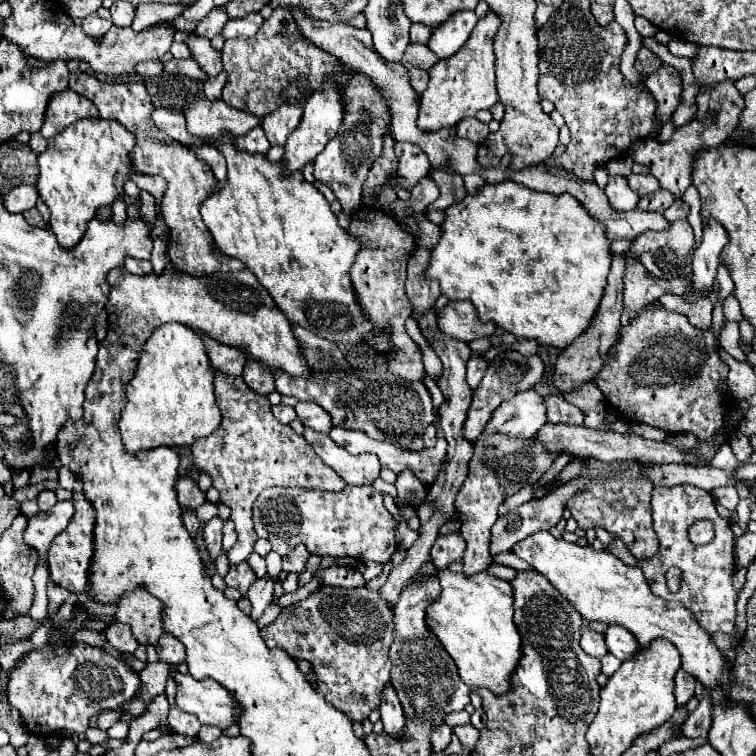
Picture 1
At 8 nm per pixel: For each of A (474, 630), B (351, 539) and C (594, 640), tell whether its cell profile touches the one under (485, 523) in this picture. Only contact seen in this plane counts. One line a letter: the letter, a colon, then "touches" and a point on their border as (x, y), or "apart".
A: touches (473, 573)
B: apart
C: apart

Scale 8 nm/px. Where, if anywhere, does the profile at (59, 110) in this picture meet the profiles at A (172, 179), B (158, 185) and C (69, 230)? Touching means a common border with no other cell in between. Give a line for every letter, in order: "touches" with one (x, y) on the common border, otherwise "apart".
A: touches (87, 98)
B: apart
C: touches (71, 124)

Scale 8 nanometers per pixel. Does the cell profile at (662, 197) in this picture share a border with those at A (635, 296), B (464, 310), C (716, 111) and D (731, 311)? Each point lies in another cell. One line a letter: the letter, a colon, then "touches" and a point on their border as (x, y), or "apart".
A: apart
B: apart
C: touches (670, 191)
D: apart

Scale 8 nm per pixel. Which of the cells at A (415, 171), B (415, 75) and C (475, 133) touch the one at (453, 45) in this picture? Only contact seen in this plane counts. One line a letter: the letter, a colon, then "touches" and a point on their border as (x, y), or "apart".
A: apart
B: apart
C: apart

